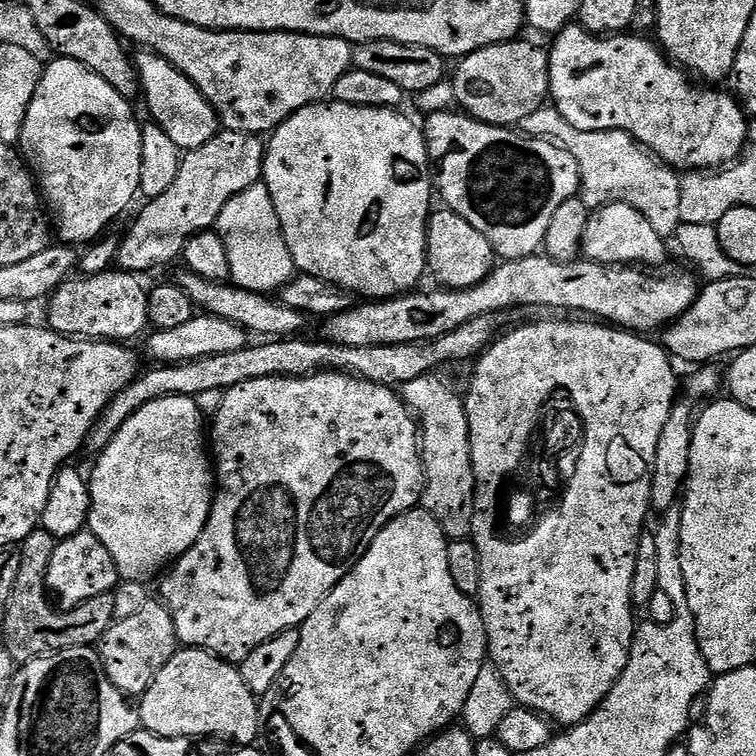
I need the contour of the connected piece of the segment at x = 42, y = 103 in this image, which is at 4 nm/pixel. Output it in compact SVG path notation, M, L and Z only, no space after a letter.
M65 56L53 59L45 67L42 82L34 90L34 102L26 110L18 148L36 178L55 235L59 239L61 236L65 245L88 246L100 240L131 206L132 199L137 199L142 178L142 124L136 121L128 104L131 104L129 97L118 94L106 78L98 78L94 70Z

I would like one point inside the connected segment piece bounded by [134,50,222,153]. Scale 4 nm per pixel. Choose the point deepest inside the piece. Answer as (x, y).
(176, 105)

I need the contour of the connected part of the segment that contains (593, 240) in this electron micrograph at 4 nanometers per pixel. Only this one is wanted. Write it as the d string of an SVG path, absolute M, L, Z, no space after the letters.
M624 203L608 204L605 208L595 209L589 215L582 252L587 259L596 260L599 264L656 266L652 264L660 264L668 256L668 248L664 244L667 244L665 237L660 236L658 230L654 230L654 226L650 226L650 222L646 222L646 218L642 218L642 214L638 214L638 210L634 210L634 206L626 206Z

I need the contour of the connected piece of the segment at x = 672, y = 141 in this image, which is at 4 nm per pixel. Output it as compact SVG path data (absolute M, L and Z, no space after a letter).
M573 22L566 28L560 29L555 33L556 40L548 52L548 65L550 66L550 100L551 103L560 111L562 118L570 122L570 126L578 126L578 130L618 130L619 132L629 132L633 138L648 149L657 160L672 165L677 170L717 170L737 161L741 157L746 144L749 143L750 123L739 99L731 91L715 92L715 87L700 86L704 88L695 88L691 84L689 73L681 68L679 64L673 62L662 51L659 43L652 44L640 34L613 34L613 35L595 35L589 32L579 23Z

